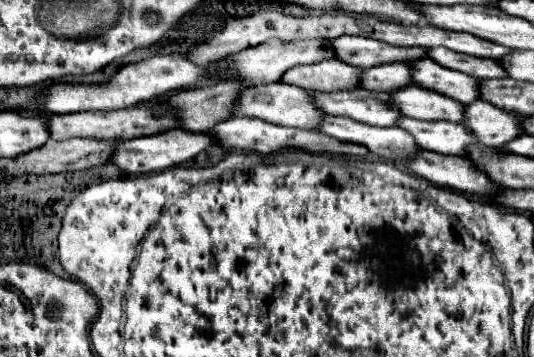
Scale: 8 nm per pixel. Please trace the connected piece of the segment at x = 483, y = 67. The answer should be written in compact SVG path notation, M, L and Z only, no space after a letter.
M430 48L428 50L428 58L436 60L438 64L442 64L446 68L468 72L470 76L476 76L480 80L486 80L486 78L506 78L508 76L506 68L502 68L502 64L498 60L474 58L474 56L450 52L448 48Z

